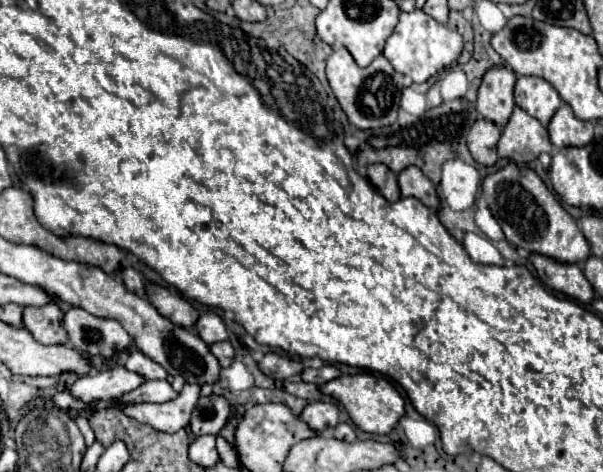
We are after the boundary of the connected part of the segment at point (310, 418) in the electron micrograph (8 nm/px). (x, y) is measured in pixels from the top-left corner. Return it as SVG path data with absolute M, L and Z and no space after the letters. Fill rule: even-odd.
M316 401L316 403L310 403L300 419L314 431L322 433L326 431L328 427L336 427L338 425L338 417L340 417L340 411L334 403L324 403L324 401Z

